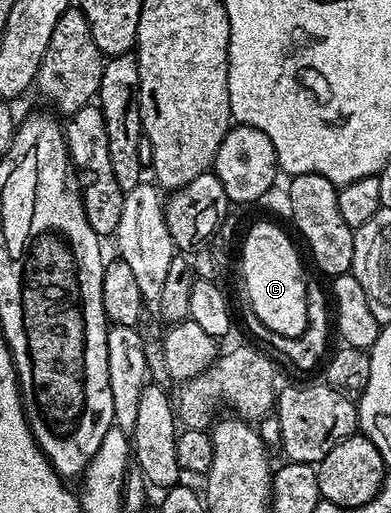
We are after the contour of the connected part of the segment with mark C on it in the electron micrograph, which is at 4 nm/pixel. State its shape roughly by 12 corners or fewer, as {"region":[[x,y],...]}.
{"region":[[280,225],[242,240],[249,311],[284,338],[308,326],[308,279]]}

